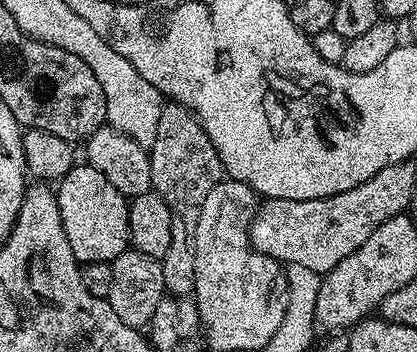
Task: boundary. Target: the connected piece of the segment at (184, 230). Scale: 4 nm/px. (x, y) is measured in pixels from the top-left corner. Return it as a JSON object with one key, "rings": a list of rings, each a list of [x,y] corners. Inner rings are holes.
{"rings":[[[172,100],[162,105],[159,132],[155,132],[155,144],[148,147],[148,152],[153,190],[164,200],[167,208],[171,208],[171,245],[167,248],[167,256],[161,259],[165,288],[170,295],[189,296],[195,284],[195,224],[199,224],[199,212],[203,212],[203,200],[207,200],[207,192],[223,181],[219,152],[215,144],[211,144],[199,119],[180,102]]]}

